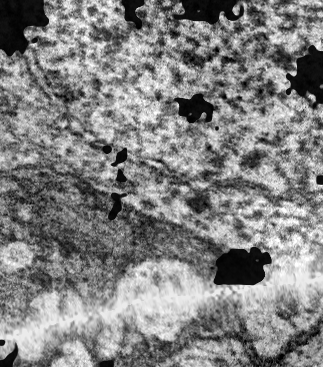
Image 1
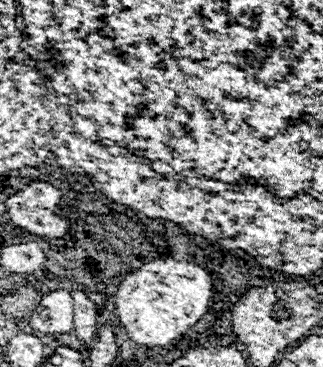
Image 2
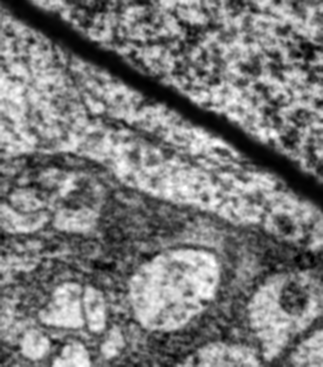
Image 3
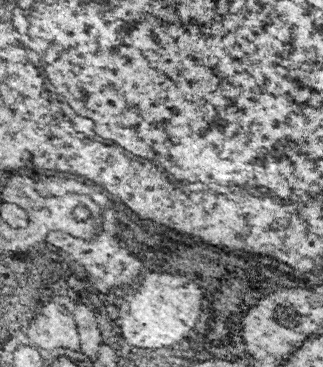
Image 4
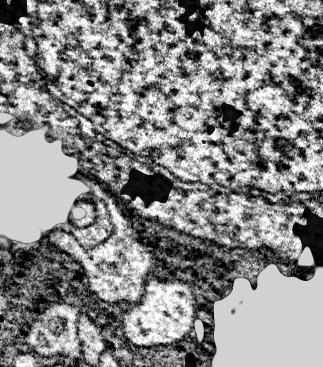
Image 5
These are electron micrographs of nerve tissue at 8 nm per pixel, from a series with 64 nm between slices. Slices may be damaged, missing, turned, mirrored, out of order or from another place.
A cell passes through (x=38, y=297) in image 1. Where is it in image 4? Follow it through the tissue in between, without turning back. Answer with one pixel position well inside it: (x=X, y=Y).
(x=56, y=327)

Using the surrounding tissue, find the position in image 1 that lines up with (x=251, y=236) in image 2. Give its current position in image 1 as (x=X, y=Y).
(x=244, y=238)

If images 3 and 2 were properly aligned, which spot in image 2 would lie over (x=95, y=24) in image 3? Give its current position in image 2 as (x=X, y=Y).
(x=111, y=2)

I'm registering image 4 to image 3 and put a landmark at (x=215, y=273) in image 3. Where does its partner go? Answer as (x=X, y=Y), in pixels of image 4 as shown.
(x=202, y=291)

